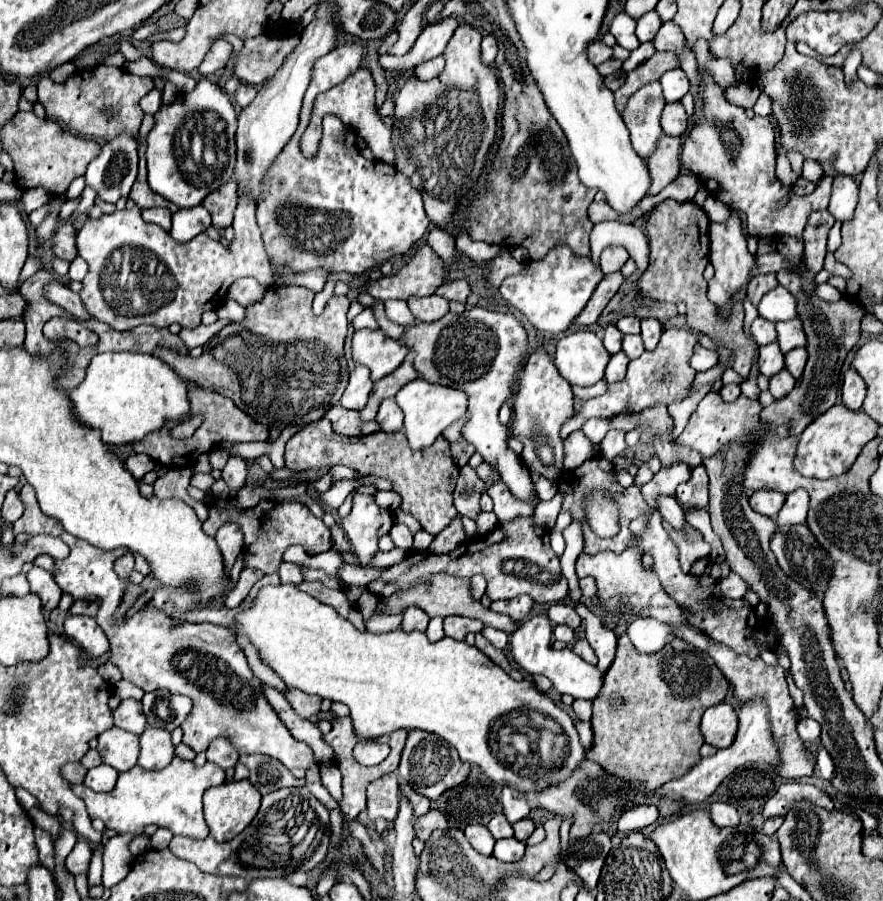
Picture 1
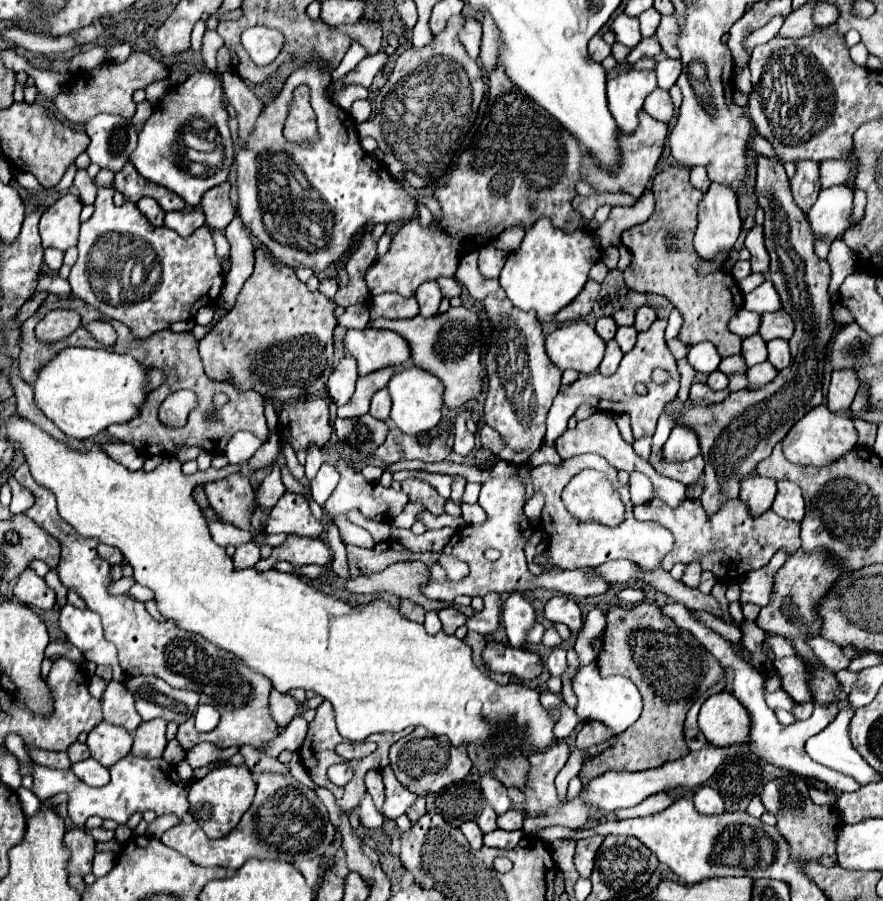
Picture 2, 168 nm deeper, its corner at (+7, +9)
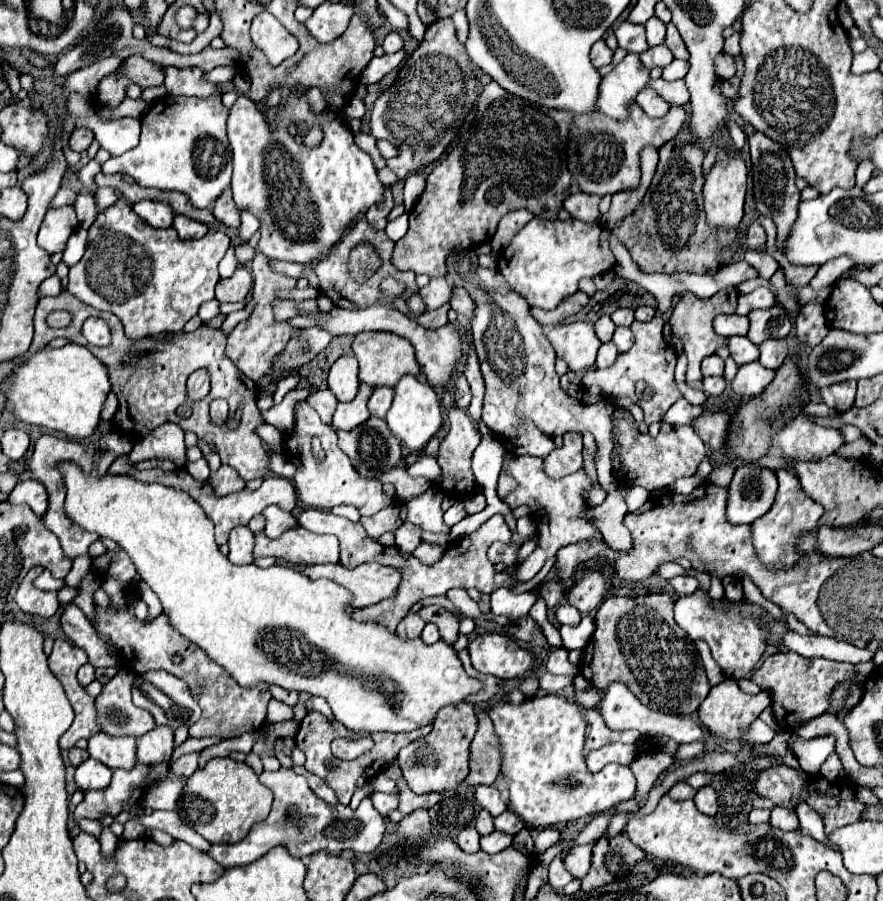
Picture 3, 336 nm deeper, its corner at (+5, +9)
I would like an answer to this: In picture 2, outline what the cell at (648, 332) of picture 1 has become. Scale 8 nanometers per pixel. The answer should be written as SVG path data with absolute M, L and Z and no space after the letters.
M640 307L640 309L636 311L634 327L636 327L638 331L646 331L646 329L654 323L654 319L656 319L656 313L654 313L652 307Z

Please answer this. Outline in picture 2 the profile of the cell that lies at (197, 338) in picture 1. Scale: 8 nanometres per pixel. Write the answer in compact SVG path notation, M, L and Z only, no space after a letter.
M234 217L234 221L226 227L226 239L230 243L232 269L224 277L224 287L220 297L232 309L238 291L254 271L254 245L252 245L252 233L248 231L248 225L240 221L240 217Z

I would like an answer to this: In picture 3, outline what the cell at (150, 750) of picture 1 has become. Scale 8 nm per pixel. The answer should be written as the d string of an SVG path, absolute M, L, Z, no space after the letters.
M158 725L146 735L138 737L136 757L144 765L166 763L174 749L174 731L168 725Z

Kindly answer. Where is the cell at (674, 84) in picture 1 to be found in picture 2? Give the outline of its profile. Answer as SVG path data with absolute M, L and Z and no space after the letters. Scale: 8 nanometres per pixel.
M662 59L662 61L658 61L658 65L656 65L656 77L658 77L658 87L660 89L670 89L674 83L676 83L676 79L680 77L680 73L682 73L682 63L680 63L680 59Z

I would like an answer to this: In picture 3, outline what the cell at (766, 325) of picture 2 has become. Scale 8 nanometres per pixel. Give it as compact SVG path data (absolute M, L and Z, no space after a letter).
M776 305L766 311L754 311L748 315L748 319L750 319L750 331L746 337L756 345L760 345L766 339L788 337L792 329L790 315L786 313L786 309L780 309Z

